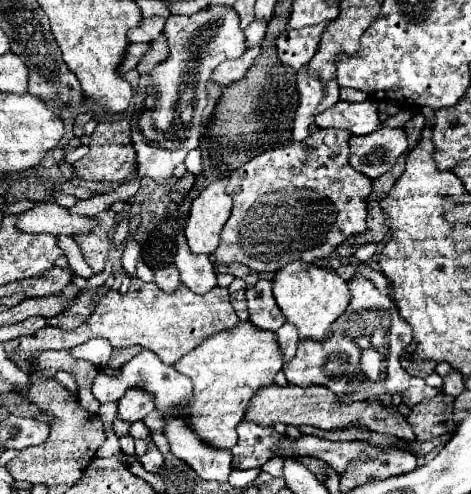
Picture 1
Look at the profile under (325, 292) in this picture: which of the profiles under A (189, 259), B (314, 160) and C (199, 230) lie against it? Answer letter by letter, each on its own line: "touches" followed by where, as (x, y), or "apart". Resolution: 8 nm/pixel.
A: apart
B: touches (294, 261)
C: apart

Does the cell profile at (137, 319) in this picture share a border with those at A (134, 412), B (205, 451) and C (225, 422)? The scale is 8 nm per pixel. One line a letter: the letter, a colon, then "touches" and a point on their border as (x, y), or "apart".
A: apart
B: touches (158, 356)
C: touches (205, 339)

